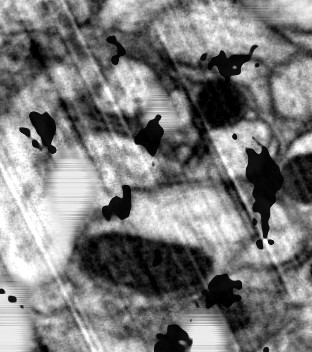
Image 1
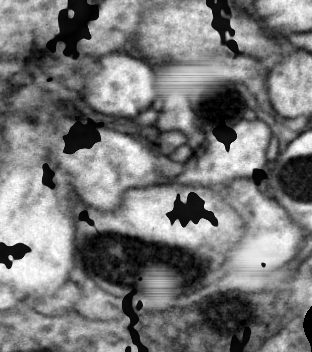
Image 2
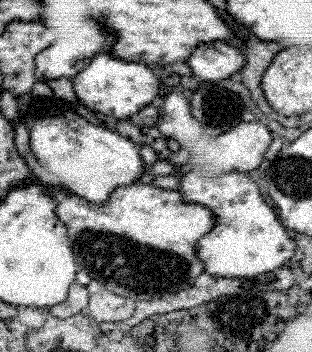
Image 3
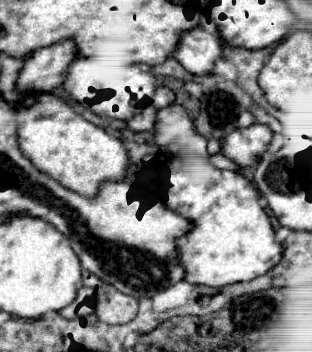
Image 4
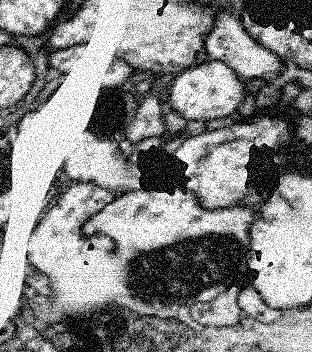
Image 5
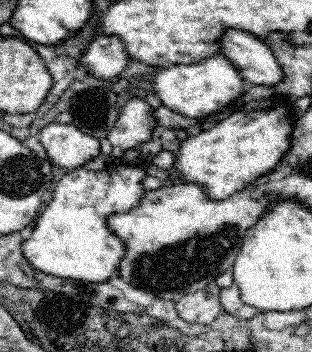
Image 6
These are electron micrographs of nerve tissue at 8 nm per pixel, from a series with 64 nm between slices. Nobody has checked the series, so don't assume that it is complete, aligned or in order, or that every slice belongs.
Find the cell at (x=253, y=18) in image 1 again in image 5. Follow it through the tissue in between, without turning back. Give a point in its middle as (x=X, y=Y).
(x=165, y=38)

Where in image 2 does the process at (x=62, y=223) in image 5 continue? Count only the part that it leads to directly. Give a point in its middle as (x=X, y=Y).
(x=273, y=239)

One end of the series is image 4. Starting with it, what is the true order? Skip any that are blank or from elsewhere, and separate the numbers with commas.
4, 6, 3, 5, 2, 1

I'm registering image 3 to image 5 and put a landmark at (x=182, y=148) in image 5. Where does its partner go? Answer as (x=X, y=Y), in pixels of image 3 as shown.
(x=134, y=145)

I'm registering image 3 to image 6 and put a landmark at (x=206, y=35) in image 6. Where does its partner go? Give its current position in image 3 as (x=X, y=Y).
(x=105, y=35)

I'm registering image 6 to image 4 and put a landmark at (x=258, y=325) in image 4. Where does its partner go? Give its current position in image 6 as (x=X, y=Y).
(x=53, y=325)

